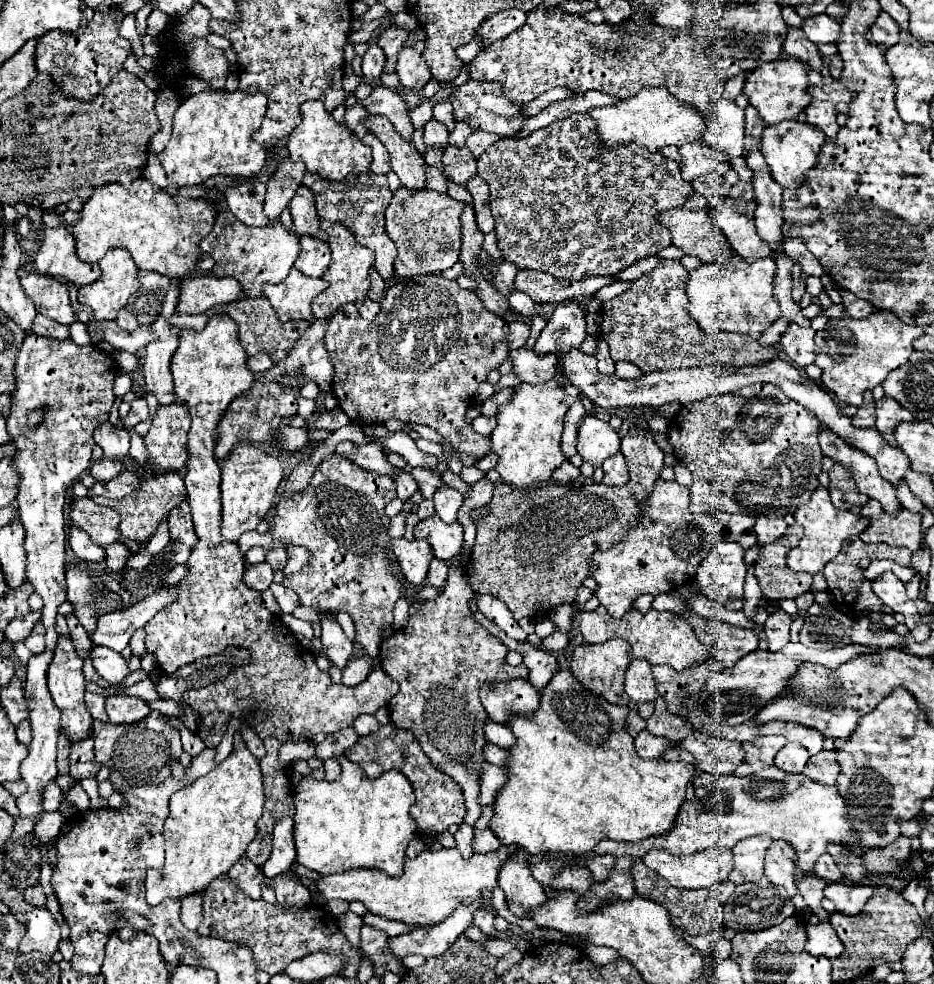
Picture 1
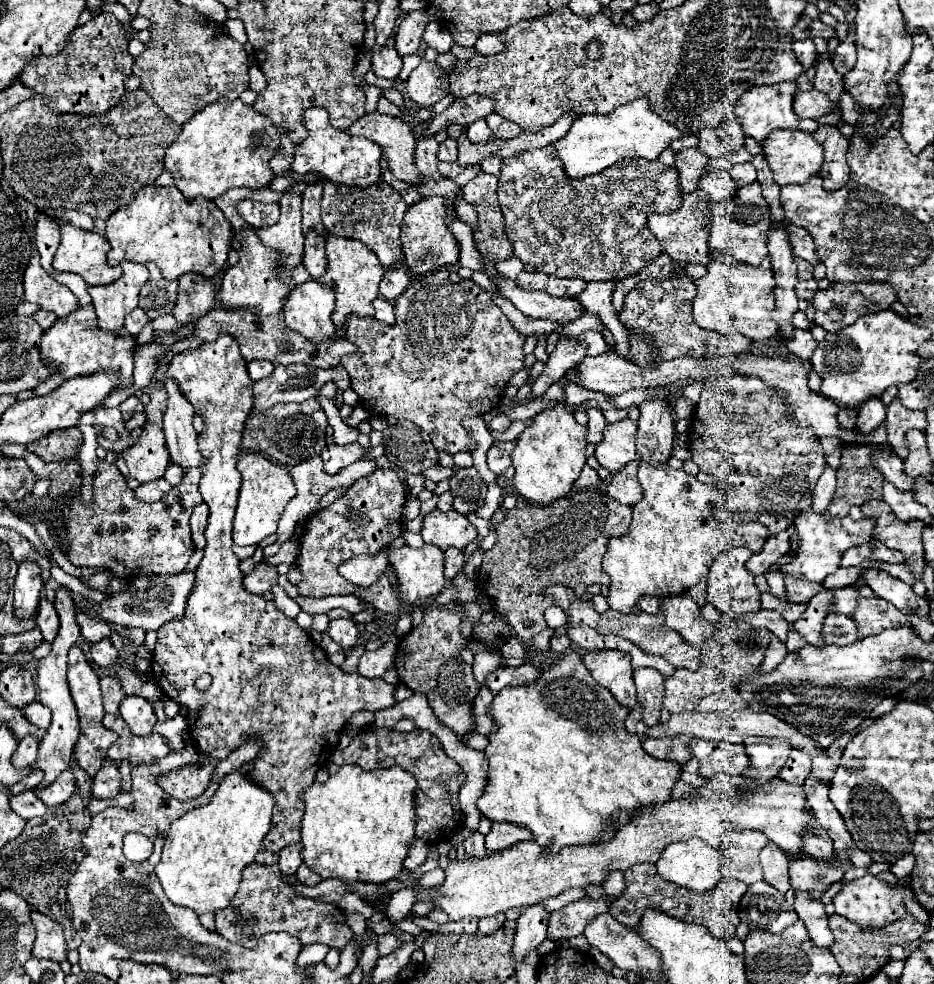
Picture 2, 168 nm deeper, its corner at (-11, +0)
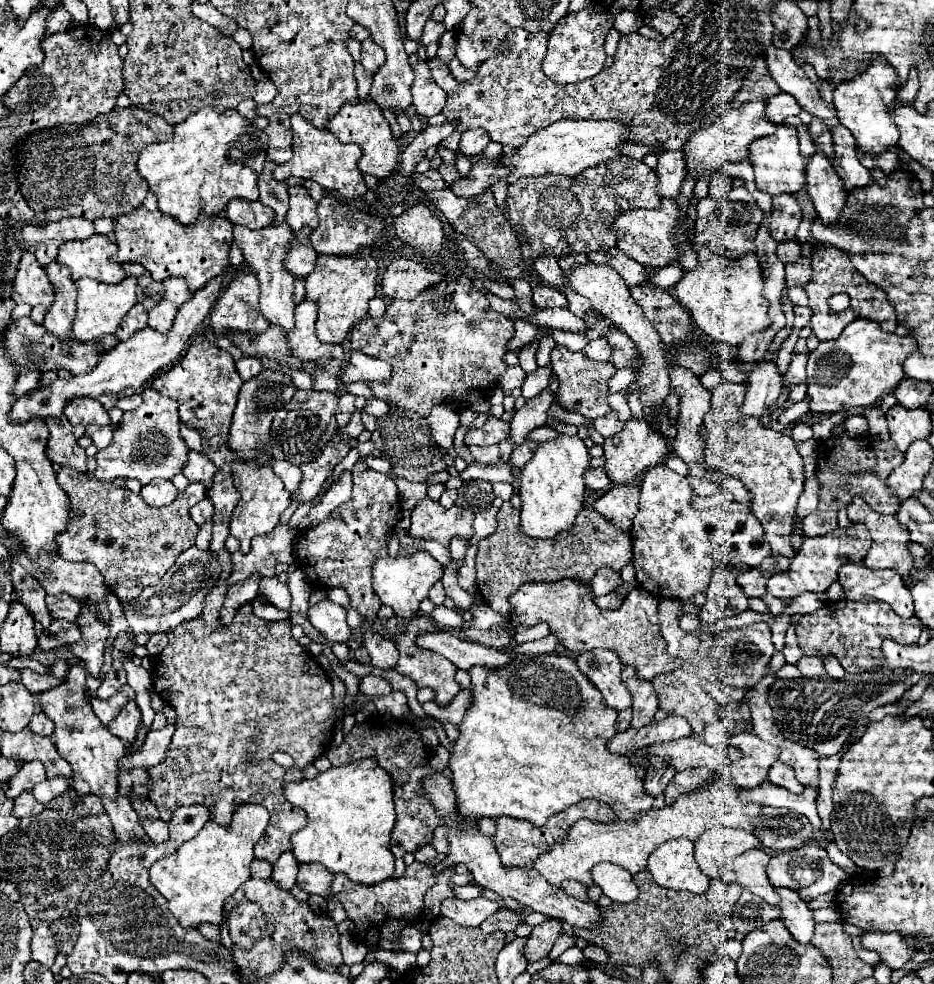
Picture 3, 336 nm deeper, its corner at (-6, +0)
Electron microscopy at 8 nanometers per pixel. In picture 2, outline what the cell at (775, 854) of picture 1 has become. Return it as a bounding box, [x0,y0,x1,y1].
[760,843,796,905]

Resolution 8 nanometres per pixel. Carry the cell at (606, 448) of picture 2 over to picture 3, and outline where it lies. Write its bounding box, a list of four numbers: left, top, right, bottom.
[603,419,669,485]

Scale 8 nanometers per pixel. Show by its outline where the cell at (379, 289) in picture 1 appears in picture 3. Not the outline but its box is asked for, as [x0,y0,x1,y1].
[383,255,443,299]

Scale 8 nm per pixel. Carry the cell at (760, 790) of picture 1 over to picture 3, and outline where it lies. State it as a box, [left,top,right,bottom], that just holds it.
[535,775,761,887]

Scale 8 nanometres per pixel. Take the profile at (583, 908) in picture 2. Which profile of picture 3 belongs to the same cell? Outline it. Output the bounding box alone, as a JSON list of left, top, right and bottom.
[525,919,561,963]

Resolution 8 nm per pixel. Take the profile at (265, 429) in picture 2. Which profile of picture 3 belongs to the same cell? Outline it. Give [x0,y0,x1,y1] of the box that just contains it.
[271,389,339,465]

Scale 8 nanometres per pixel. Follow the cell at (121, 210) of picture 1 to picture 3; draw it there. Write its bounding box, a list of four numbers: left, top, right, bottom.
[111,205,233,291]

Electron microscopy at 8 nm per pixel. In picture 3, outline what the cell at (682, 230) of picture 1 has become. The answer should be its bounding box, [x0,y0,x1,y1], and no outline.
[613,199,693,267]

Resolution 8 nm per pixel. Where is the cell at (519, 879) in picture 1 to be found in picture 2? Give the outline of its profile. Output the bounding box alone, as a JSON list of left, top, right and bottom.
[512,903,548,961]

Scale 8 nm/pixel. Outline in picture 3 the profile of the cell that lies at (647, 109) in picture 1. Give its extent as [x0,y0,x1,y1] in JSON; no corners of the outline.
[501,121,627,177]

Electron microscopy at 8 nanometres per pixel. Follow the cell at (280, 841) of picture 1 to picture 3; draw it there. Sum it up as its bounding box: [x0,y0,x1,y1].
[271,851,299,891]

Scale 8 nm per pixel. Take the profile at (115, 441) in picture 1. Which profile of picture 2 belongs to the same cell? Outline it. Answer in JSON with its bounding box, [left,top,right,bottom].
[96,409,132,439]

